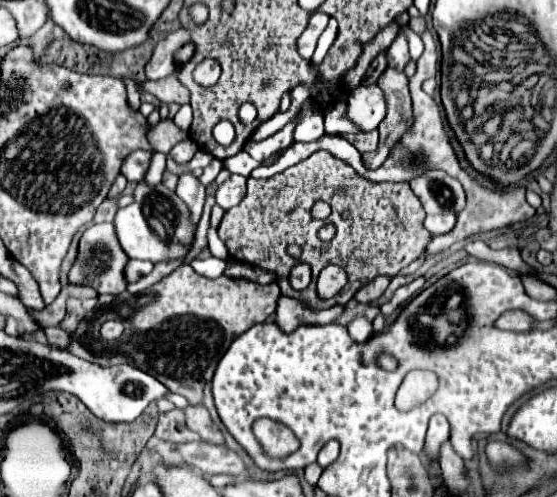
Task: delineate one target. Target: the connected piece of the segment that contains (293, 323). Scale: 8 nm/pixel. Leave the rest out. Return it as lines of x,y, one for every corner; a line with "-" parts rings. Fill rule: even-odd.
279,297
279,305
277,305
277,323
283,331
291,331
297,329
299,325
323,325
323,323
331,323
339,317
339,313
343,311
343,307
331,307
331,309
311,309
305,303
301,303
301,299
293,299
293,297

